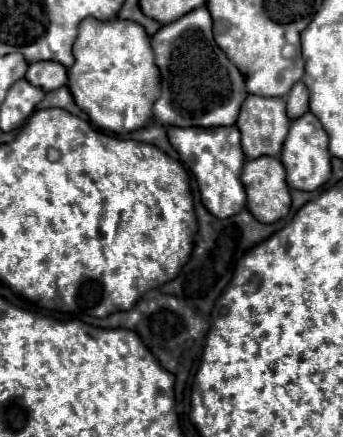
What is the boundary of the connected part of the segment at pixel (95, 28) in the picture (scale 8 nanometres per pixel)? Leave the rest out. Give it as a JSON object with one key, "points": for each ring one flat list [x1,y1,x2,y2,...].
{"points":[[87,17,79,25,79,35,73,45,73,55,75,55,75,65,69,69,67,87,73,93,75,103,81,107,81,111,85,111,97,127,111,133,125,135,147,125,147,121,153,117,153,111,151,111,153,103,161,93,161,79,159,79,159,69,155,65,149,37,139,23,123,21,123,19,99,21,99,19]]}

